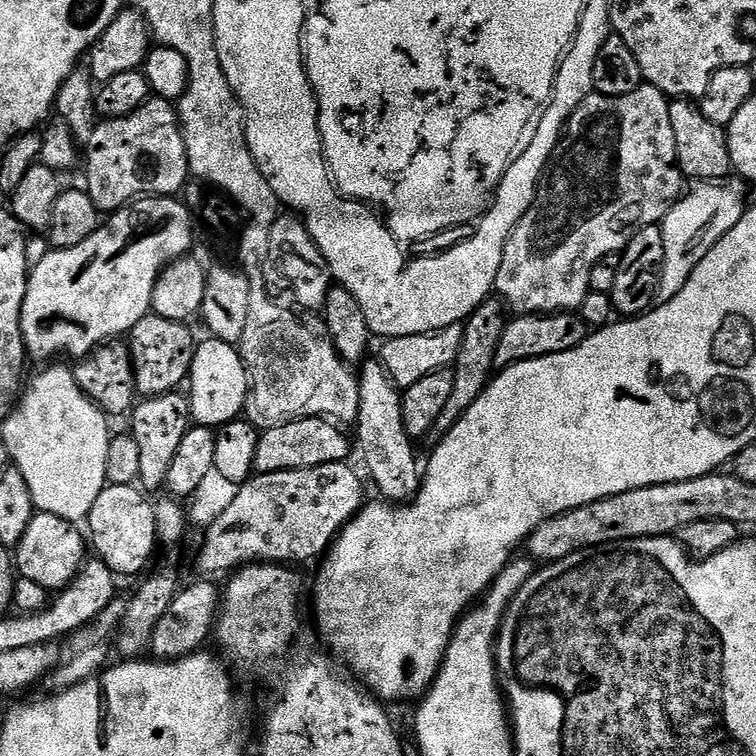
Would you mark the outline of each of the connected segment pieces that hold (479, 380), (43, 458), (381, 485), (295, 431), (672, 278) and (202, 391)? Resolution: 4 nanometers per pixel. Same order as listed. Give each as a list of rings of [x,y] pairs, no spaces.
[[[489,298],[483,300],[471,316],[463,321],[464,333],[454,361],[456,389],[454,394],[450,394],[450,402],[446,402],[442,414],[438,414],[438,422],[434,422],[430,433],[433,441],[439,442],[444,439],[445,434],[460,421],[462,414],[466,414],[466,410],[470,410],[470,406],[478,402],[478,398],[493,379],[494,354],[498,350],[498,338],[502,338],[502,330],[506,323],[504,312],[506,313],[506,305],[503,300]]]
[[[56,366],[45,367],[48,368],[45,372],[40,372],[32,381],[27,381],[18,403],[9,412],[7,420],[3,421],[2,442],[30,490],[35,509],[76,524],[88,516],[95,500],[108,484],[106,450],[110,439],[110,420],[78,386],[71,367],[52,367]]]
[[[365,359],[359,365],[360,397],[358,398],[358,414],[354,431],[354,444],[360,447],[360,456],[368,468],[368,472],[385,501],[391,503],[407,503],[420,490],[422,470],[416,460],[416,452],[412,449],[413,437],[408,435],[402,422],[402,392],[392,376],[379,359]]]
[[[311,416],[310,418],[302,418],[294,422],[286,422],[282,426],[274,426],[273,428],[266,428],[260,432],[260,441],[258,442],[258,450],[256,451],[256,466],[257,473],[265,472],[266,474],[274,474],[275,472],[289,472],[290,470],[310,470],[310,466],[326,466],[327,464],[342,464],[349,459],[348,444],[350,448],[350,440],[344,437],[345,429],[339,423],[333,422],[323,416]]]
[[[696,182],[691,185],[676,201],[676,205],[668,211],[662,221],[664,229],[664,245],[666,254],[664,262],[660,265],[661,301],[674,298],[682,286],[694,274],[694,266],[710,254],[710,250],[744,217],[746,211],[745,193],[731,188],[728,182]]]
[[[207,337],[197,343],[195,356],[189,372],[188,392],[191,406],[191,421],[197,427],[210,429],[221,428],[237,419],[244,409],[248,398],[248,372],[245,370],[244,360],[239,354],[239,349],[216,337]]]

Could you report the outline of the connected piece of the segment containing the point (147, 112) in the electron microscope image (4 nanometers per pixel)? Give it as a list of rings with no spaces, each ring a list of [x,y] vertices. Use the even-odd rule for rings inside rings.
[[[168,102],[143,104],[134,114],[117,120],[101,119],[94,130],[94,138],[86,146],[88,152],[88,185],[86,191],[101,213],[111,214],[125,204],[145,196],[171,196],[190,180],[188,155],[184,145],[184,129],[180,127],[177,109]]]

